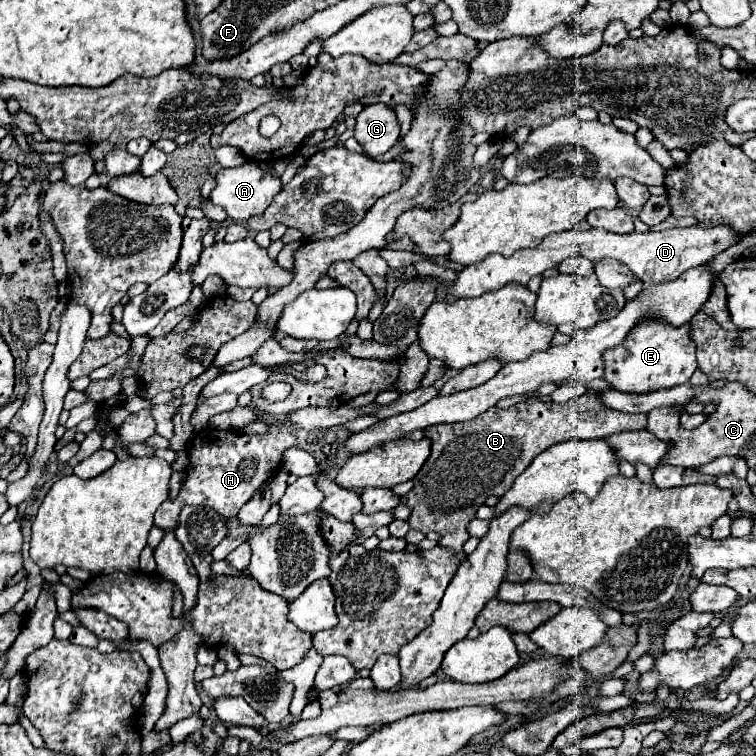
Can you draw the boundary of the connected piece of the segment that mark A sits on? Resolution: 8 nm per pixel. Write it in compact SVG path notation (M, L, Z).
M246 161L240 167L222 169L216 175L216 187L210 193L210 199L214 205L222 205L232 221L240 223L240 221L248 221L250 217L262 215L266 207L274 201L274 197L280 193L280 189L282 189L282 183L278 177L264 173L254 161Z

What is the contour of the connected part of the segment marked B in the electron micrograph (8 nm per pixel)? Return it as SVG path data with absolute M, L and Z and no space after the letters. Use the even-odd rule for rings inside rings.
M586 391L562 405L542 403L538 397L530 397L510 409L490 407L472 421L432 425L424 431L432 439L430 461L422 465L414 477L414 487L402 497L402 505L412 509L408 519L410 529L440 533L440 547L466 559L464 543L470 537L466 525L476 517L478 507L490 493L502 497L536 455L568 439L602 439L636 429L646 429L644 413L630 415L598 405L596 391Z

